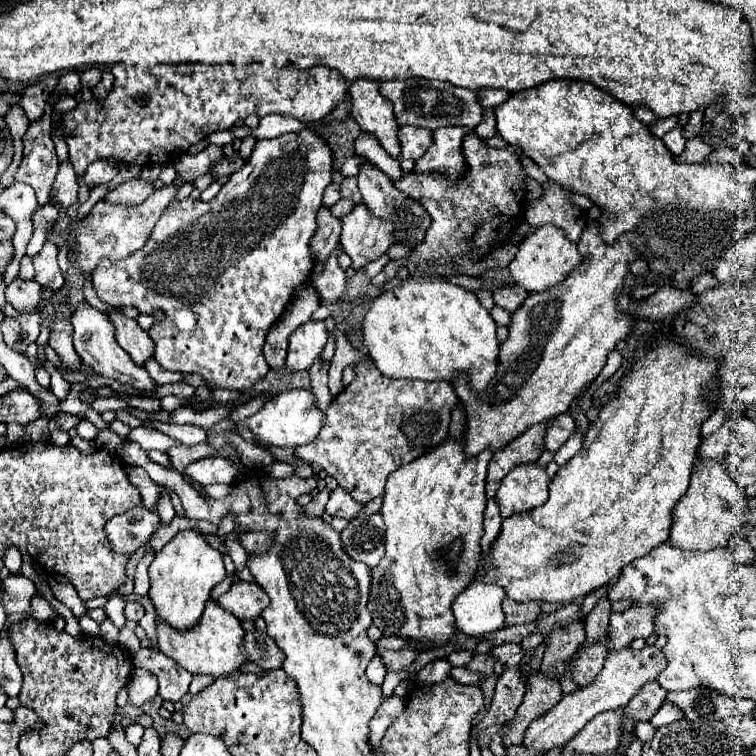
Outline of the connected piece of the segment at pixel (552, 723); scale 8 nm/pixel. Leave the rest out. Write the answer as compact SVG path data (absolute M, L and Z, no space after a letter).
M646 645L640 651L626 647L620 651L608 653L604 667L602 667L600 675L596 677L596 681L592 681L588 687L580 687L574 693L564 695L554 709L550 709L546 715L534 719L528 725L528 729L524 733L526 745L532 749L540 749L540 751L550 751L552 747L566 745L594 715L608 711L608 709L626 707L628 701L636 695L636 691L644 683L656 679L664 667L666 667L666 657L654 645Z

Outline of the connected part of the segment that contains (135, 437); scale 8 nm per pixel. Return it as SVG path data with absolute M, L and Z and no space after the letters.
M136 427L130 431L128 435L128 441L134 441L138 443L142 449L158 449L158 451L168 451L172 445L176 445L178 441L160 433L158 429L152 429L152 427Z

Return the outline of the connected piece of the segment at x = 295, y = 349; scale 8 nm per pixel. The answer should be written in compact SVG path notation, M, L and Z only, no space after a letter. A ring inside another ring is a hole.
M308 321L308 323L300 325L290 335L286 367L290 371L310 369L312 361L316 357L320 357L324 345L326 345L326 339L328 339L328 331L326 331L324 321Z

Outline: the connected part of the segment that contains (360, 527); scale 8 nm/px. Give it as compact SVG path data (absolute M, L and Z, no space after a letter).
M374 513L366 517L354 517L342 531L342 543L352 559L362 561L368 567L376 567L384 557L386 543L386 527L382 515Z

